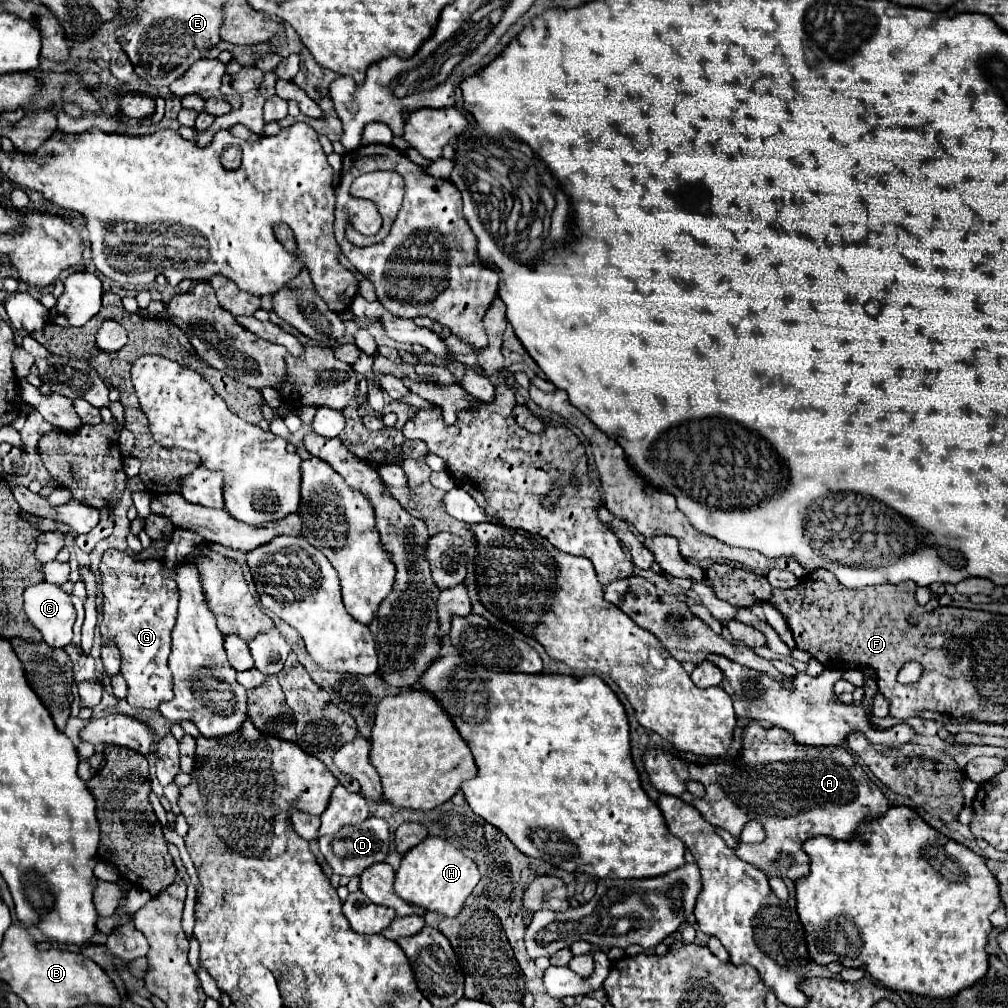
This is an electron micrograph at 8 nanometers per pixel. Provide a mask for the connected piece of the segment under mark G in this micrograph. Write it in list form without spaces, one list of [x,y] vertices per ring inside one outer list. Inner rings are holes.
[[[108,550],[102,556],[100,562],[100,574],[102,574],[102,644],[114,644],[122,658],[122,676],[128,684],[128,704],[136,708],[158,708],[160,702],[172,700],[172,674],[168,668],[168,656],[170,656],[170,632],[174,628],[176,610],[178,610],[178,594],[176,594],[176,582],[168,576],[168,572],[162,572],[160,560],[134,560],[124,552]]]

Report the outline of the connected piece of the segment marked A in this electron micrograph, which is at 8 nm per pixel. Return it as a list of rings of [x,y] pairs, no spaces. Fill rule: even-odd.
[[[748,722],[742,728],[742,752],[730,764],[728,760],[694,764],[664,752],[662,748],[646,750],[642,760],[648,780],[658,792],[692,804],[706,822],[730,832],[736,840],[740,838],[746,822],[760,822],[766,832],[764,842],[740,842],[736,854],[740,860],[758,866],[768,876],[782,874],[790,880],[806,876],[808,856],[802,852],[804,840],[818,834],[830,838],[852,838],[862,820],[878,818],[888,810],[888,800],[878,786],[870,780],[856,786],[856,776],[866,776],[866,772],[844,746],[804,746],[798,744],[790,732],[776,726],[764,728],[762,724]],[[688,782],[704,784],[706,796],[696,800],[686,788]],[[782,854],[790,854],[794,864],[786,870],[768,870],[768,864],[774,868],[778,856]]]

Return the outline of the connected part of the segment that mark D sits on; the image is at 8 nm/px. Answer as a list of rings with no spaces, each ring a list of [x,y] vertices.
[[[366,818],[360,824],[352,824],[352,826],[344,826],[338,834],[332,836],[324,836],[324,846],[320,846],[326,862],[330,864],[330,868],[334,870],[334,874],[338,876],[360,876],[366,868],[384,862],[392,850],[392,836],[390,836],[390,828],[386,824],[386,820],[382,818]]]

